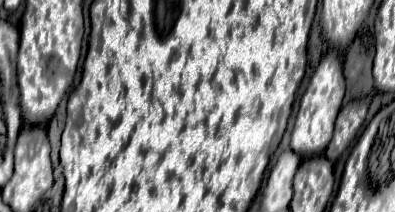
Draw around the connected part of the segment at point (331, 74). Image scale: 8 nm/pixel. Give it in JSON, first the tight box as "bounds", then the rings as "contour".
{"bounds":[292,51,346,159],"contour":[[[330,51],[324,55],[320,65],[316,67],[306,93],[300,99],[300,109],[296,115],[294,129],[292,129],[292,151],[294,153],[298,153],[304,159],[310,159],[310,157],[322,155],[326,151],[326,147],[332,139],[334,121],[342,107],[344,91],[346,91],[346,83],[344,83],[344,75],[342,75],[340,55],[338,55],[338,51]]]}

